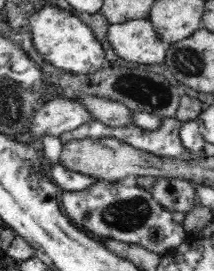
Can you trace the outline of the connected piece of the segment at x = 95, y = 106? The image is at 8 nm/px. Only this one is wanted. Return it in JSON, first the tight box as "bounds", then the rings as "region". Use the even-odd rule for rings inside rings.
{"bounds":[79,95,133,127],"region":[[[84,95],[79,97],[83,104],[94,114],[95,119],[108,127],[132,125],[133,111],[126,105],[106,98]]]}

